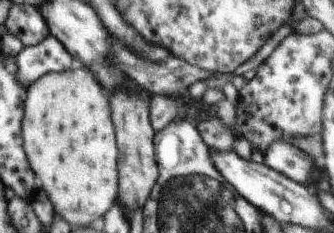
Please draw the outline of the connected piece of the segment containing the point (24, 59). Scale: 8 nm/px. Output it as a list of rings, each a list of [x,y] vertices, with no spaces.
[[[52,34],[36,46],[26,46],[17,57],[18,79],[24,87],[48,73],[60,73],[79,68],[82,64]]]

